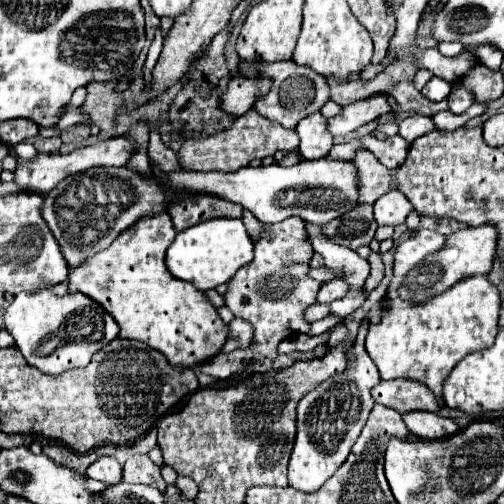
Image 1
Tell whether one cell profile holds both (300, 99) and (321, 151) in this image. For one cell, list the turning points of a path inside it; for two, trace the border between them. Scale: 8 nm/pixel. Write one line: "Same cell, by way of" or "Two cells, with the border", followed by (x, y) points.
Two cells, with the border (296, 130), (298, 123), (302, 121), (302, 119), (309, 117), (312, 113), (320, 112)

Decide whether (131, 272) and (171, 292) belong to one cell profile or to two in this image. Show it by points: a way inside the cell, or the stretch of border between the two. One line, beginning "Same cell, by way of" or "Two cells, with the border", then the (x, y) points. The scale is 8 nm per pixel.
Same cell, by way of (148, 286)

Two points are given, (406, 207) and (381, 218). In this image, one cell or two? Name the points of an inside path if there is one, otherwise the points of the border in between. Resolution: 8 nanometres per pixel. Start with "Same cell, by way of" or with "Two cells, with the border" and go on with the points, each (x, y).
Same cell, by way of (396, 217)

